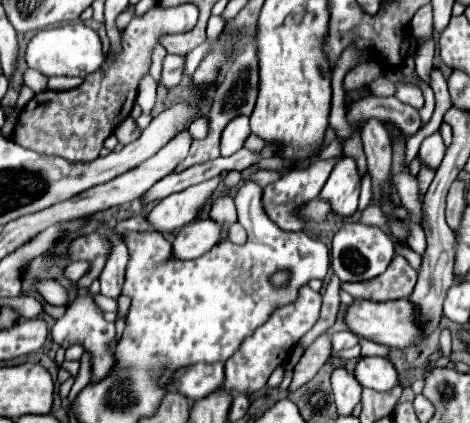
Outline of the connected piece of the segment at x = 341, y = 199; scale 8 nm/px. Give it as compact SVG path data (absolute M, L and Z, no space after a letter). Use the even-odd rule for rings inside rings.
M341 156L319 196L325 196L325 200L333 200L335 214L351 216L359 204L359 188L361 174L357 170L357 162L349 156Z

